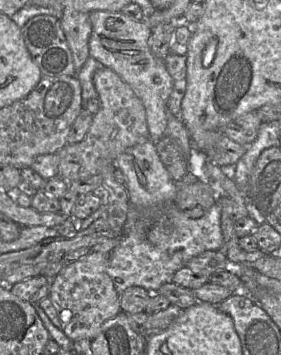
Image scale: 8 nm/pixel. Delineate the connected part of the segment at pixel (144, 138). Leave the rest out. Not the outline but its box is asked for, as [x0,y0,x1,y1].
[57,66,151,183]

